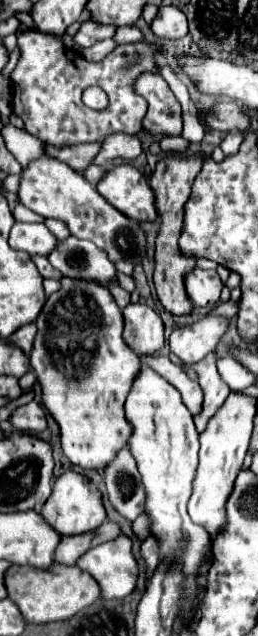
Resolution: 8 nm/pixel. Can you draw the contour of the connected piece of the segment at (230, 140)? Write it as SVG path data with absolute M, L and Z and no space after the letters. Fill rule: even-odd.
M232 131L232 133L228 133L228 135L224 137L224 141L220 143L220 147L222 147L224 155L234 155L234 153L238 151L240 143L242 143L242 135L240 135L238 131Z

